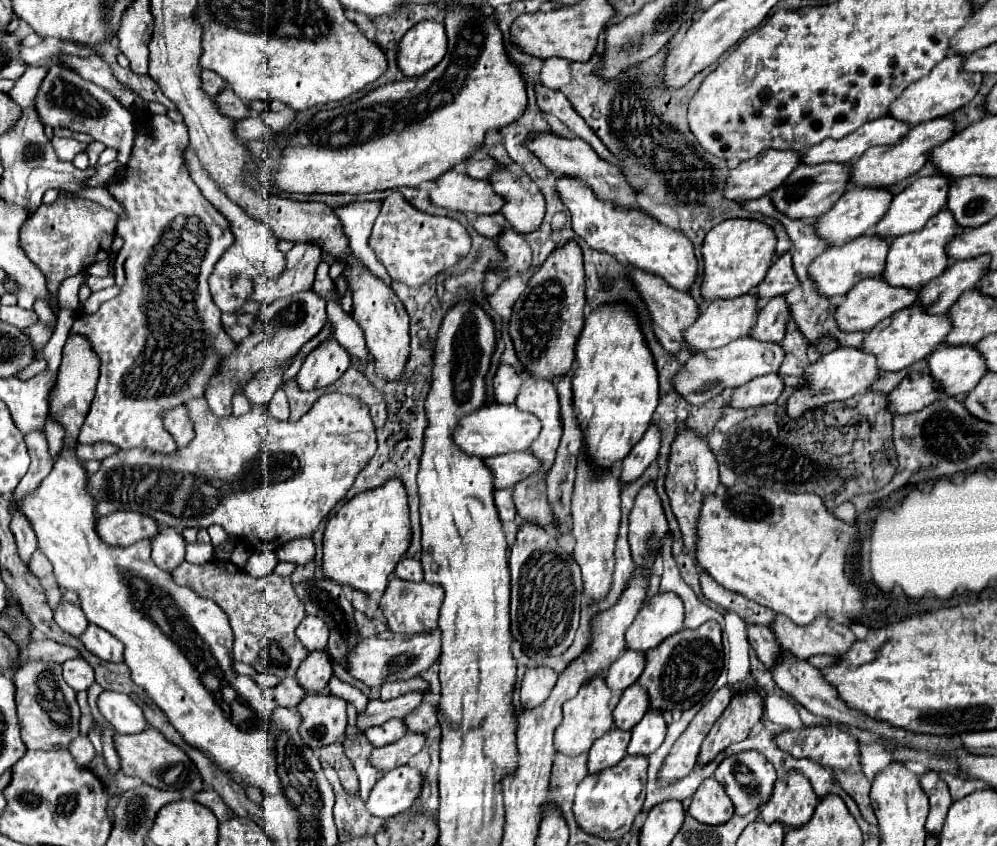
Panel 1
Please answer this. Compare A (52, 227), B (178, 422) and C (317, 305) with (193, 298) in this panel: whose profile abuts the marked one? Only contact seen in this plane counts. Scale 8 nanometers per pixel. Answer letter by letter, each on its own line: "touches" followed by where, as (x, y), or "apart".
A: touches (116, 226)
B: touches (165, 427)
C: touches (218, 368)

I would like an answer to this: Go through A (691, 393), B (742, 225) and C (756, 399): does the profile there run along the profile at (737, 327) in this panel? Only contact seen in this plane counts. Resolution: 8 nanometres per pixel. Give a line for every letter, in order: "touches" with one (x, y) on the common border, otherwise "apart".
A: touches (724, 344)
B: touches (731, 297)
C: apart

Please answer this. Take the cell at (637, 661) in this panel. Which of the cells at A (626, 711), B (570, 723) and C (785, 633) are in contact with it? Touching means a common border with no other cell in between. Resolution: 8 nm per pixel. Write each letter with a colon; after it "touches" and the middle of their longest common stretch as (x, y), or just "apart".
A: touches (628, 686)
B: touches (608, 686)
C: apart

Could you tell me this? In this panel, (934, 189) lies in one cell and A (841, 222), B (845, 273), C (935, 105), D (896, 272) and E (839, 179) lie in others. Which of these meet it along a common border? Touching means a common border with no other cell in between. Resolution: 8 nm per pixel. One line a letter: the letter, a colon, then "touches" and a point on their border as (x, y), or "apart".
A: touches (884, 214)
B: touches (881, 237)
C: apart
D: touches (918, 229)
E: apart

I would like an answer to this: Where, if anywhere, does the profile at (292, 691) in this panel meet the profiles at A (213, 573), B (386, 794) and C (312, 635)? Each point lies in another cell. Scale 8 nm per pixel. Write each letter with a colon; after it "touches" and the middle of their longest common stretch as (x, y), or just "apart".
A: touches (287, 676)
B: apart
C: apart

